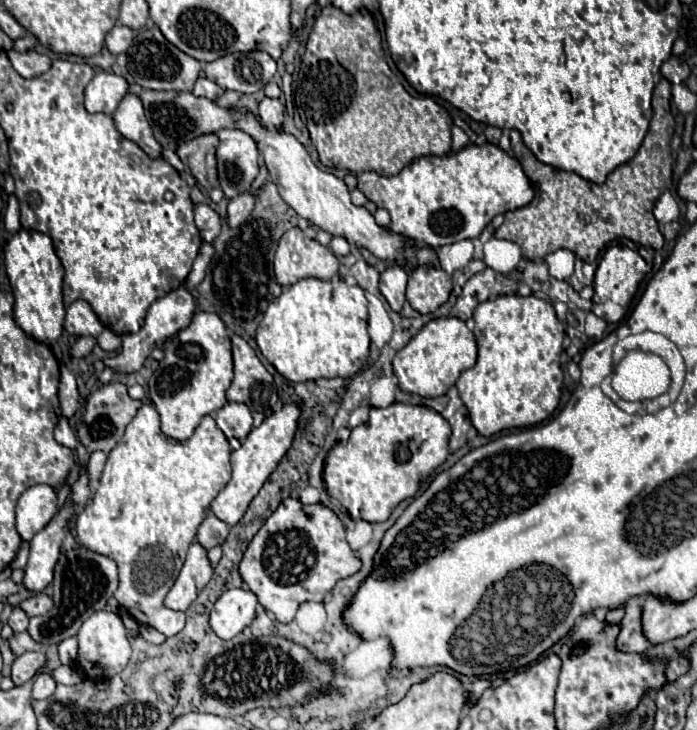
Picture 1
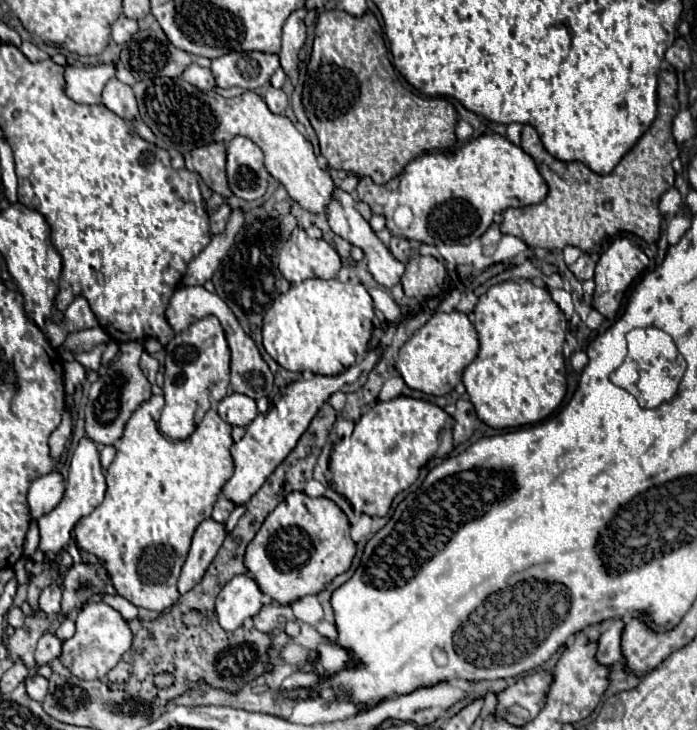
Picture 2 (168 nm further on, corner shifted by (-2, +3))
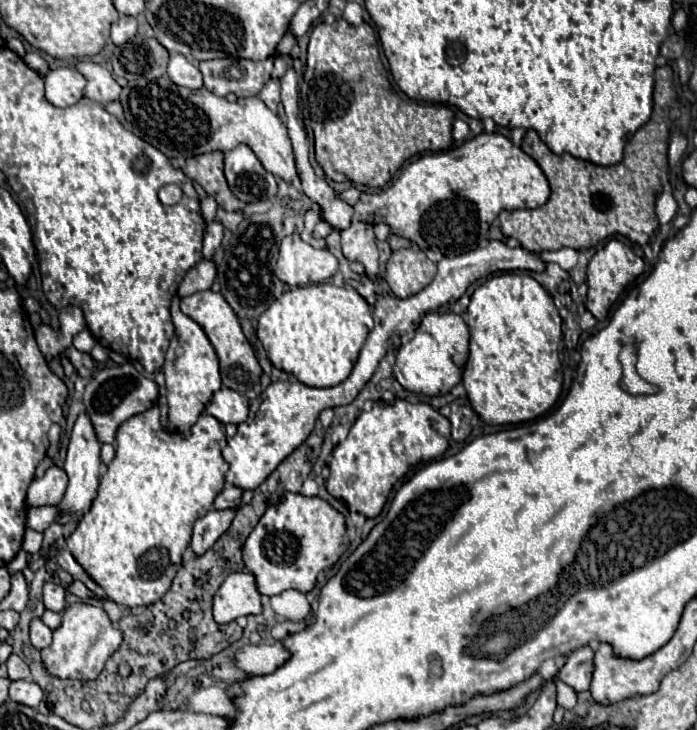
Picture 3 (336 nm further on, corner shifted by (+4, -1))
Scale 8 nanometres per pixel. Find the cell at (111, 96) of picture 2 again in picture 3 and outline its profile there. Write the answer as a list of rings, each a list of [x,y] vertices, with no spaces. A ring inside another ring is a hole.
[[[76,61],[72,65],[78,73],[84,75],[86,79],[86,97],[98,103],[108,103],[108,101],[118,101],[122,87],[114,81],[112,73],[92,61]]]

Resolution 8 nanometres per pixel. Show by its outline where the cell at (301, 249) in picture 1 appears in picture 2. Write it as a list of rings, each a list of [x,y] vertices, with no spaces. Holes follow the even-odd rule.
[[[296,227],[280,249],[278,269],[290,283],[304,279],[334,279],[340,271],[336,249],[324,239],[310,239],[304,229]]]

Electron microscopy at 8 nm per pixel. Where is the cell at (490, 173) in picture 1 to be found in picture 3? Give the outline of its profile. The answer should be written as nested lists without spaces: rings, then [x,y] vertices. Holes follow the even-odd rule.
[[[480,133],[460,147],[422,155],[420,159],[408,163],[394,185],[390,185],[382,193],[362,193],[360,201],[354,205],[354,221],[364,221],[370,225],[386,223],[390,225],[392,233],[410,239],[422,251],[432,249],[446,257],[456,257],[476,247],[486,245],[490,223],[498,217],[502,209],[536,209],[544,205],[550,197],[550,185],[538,163],[526,155],[520,147],[516,147],[508,137],[502,133]]]

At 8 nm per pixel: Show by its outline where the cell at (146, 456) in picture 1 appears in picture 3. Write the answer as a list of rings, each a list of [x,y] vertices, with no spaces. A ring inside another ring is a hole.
[[[152,407],[140,415],[134,415],[132,419],[124,421],[120,427],[118,427],[118,433],[116,433],[116,457],[112,459],[112,463],[108,465],[108,471],[102,475],[100,479],[100,487],[98,487],[98,495],[96,499],[92,501],[92,507],[88,509],[88,513],[82,517],[82,521],[78,523],[76,531],[70,535],[68,539],[68,551],[72,553],[72,557],[84,567],[84,571],[104,589],[106,597],[120,603],[120,605],[126,605],[126,607],[146,607],[158,599],[164,597],[164,593],[168,591],[168,587],[172,585],[172,579],[182,563],[182,553],[186,551],[186,547],[190,545],[190,537],[192,537],[192,525],[196,519],[204,517],[212,505],[214,505],[214,499],[216,495],[222,491],[224,487],[224,475],[228,471],[228,463],[224,461],[222,457],[222,449],[227,445],[226,433],[224,433],[224,425],[210,417],[210,415],[202,415],[194,425],[192,429],[184,431],[184,433],[178,433],[178,431],[164,431],[160,427],[160,413],[158,413],[158,407]]]

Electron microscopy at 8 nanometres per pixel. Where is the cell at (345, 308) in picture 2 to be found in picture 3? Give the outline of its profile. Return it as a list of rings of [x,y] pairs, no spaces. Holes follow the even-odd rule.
[[[316,283],[294,287],[276,299],[260,315],[258,339],[276,369],[294,375],[308,387],[334,387],[350,375],[372,327],[372,307],[356,289]]]

